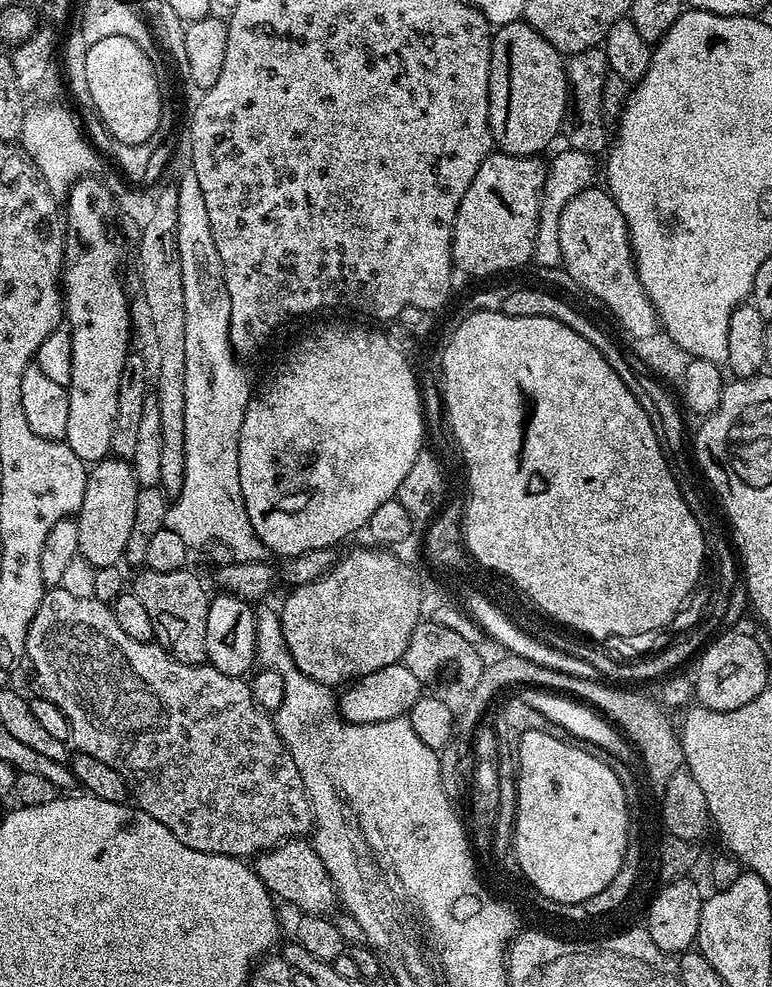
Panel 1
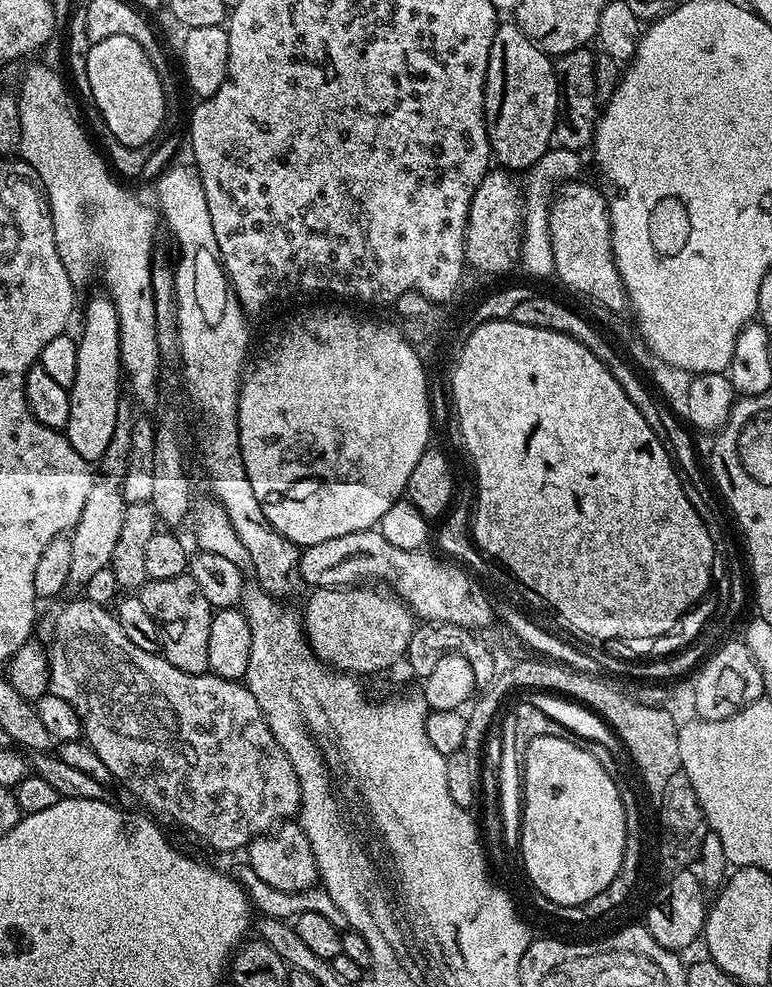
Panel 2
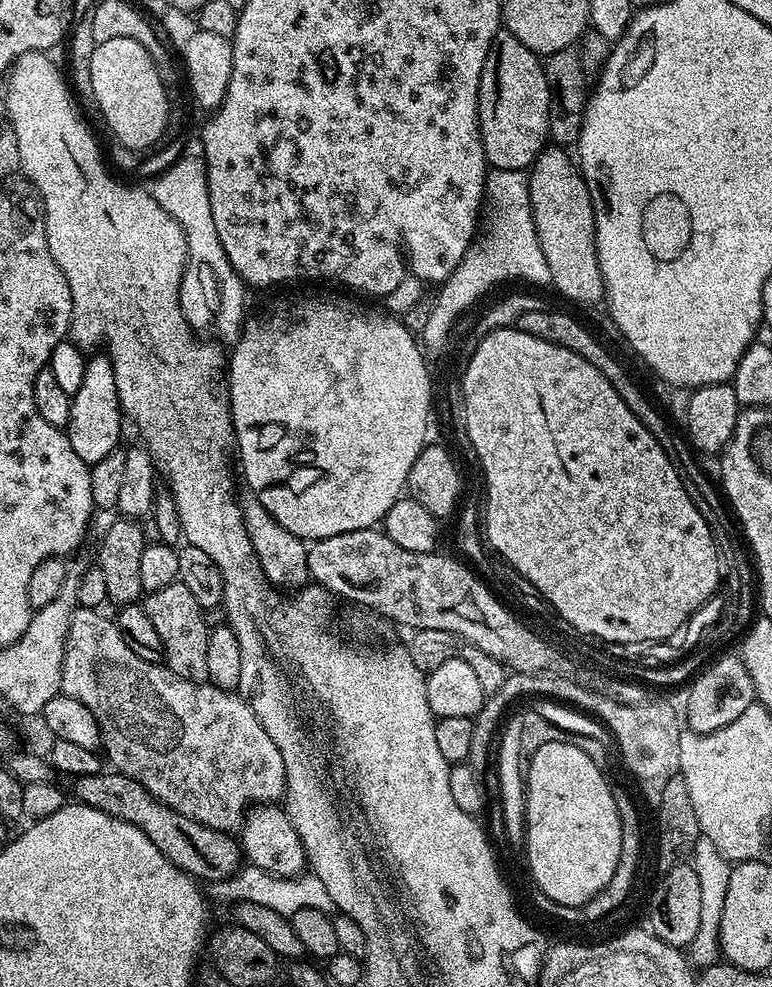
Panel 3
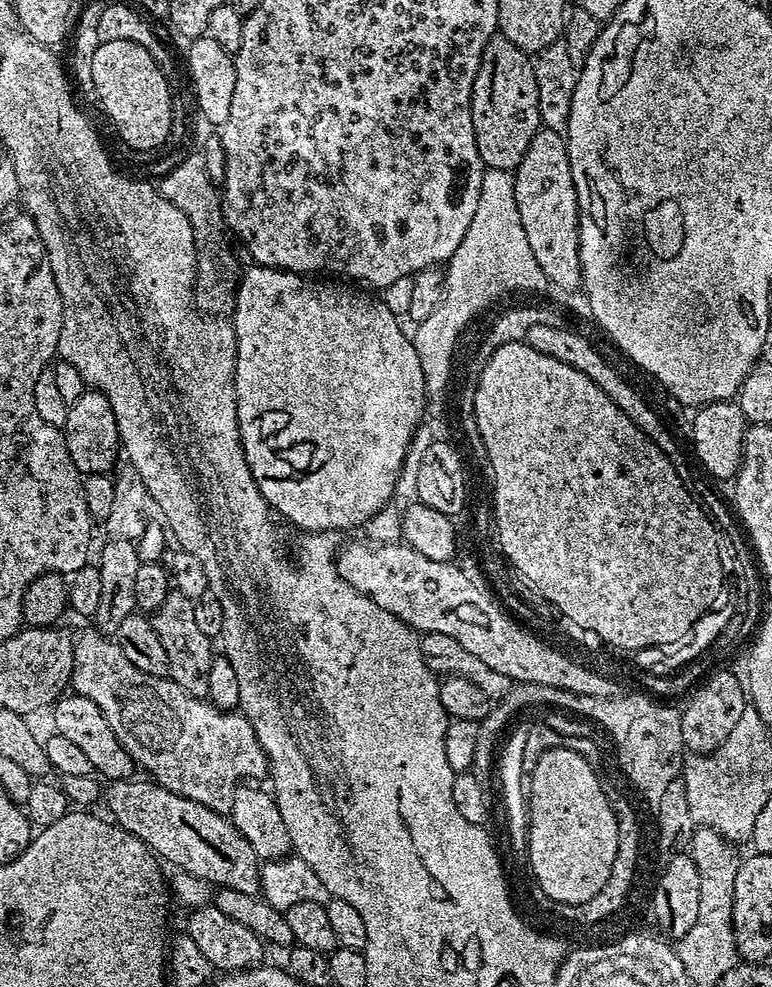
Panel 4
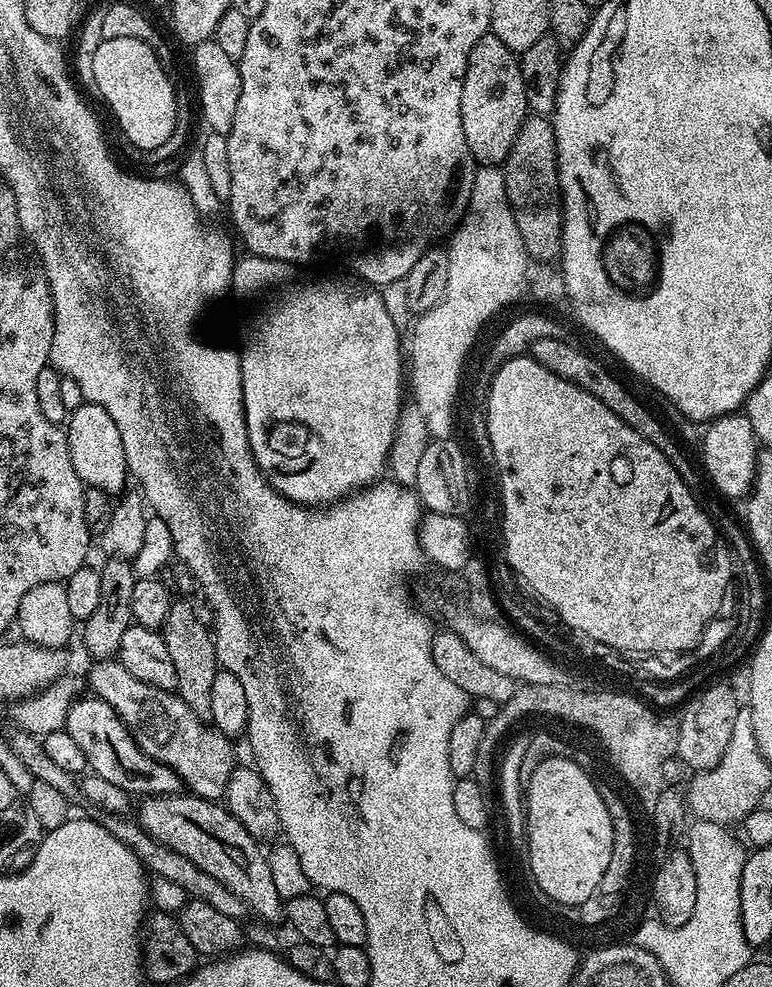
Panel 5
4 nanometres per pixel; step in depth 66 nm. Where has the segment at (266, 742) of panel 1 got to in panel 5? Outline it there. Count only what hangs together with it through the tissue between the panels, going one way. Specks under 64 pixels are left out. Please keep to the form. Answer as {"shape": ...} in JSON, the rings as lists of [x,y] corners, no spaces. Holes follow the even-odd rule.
{"shape":[[[113,658],[111,660],[98,660],[91,665],[93,668],[88,672],[88,680],[86,676],[86,684],[88,684],[91,691],[99,700],[105,700],[112,709],[118,714],[118,718],[128,728],[128,732],[138,742],[138,746],[144,751],[150,758],[154,758],[158,762],[162,762],[166,766],[170,766],[174,771],[180,775],[183,787],[187,789],[193,796],[201,796],[207,800],[219,801],[223,797],[224,791],[226,790],[226,782],[230,778],[234,767],[234,761],[232,761],[232,744],[233,741],[219,732],[215,726],[209,726],[205,721],[198,718],[198,714],[194,714],[194,710],[190,710],[190,706],[186,706],[186,702],[182,702],[182,698],[176,695],[175,691],[159,688],[158,686],[150,686],[150,682],[142,682],[142,678],[134,678],[134,674],[130,674],[130,670],[126,670],[126,666],[120,664],[119,659]]]}

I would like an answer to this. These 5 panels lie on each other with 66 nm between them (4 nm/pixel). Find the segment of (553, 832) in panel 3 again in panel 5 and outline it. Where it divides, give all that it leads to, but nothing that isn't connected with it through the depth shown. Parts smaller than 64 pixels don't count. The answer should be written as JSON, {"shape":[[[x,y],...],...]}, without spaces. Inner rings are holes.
{"shape":[[[550,755],[539,762],[526,776],[526,793],[532,800],[529,866],[533,878],[549,898],[577,906],[598,888],[609,865],[614,826],[597,781],[587,776],[583,765],[567,755]]]}

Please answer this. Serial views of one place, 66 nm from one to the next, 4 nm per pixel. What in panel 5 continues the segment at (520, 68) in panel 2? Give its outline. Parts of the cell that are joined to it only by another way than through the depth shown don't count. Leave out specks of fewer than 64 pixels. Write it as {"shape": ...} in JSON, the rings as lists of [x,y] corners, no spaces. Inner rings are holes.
{"shape":[[[494,35],[478,38],[474,50],[470,50],[462,86],[462,134],[466,134],[466,146],[470,146],[470,154],[477,165],[503,165],[514,146],[514,138],[518,138],[522,122],[529,115],[519,55]]]}

